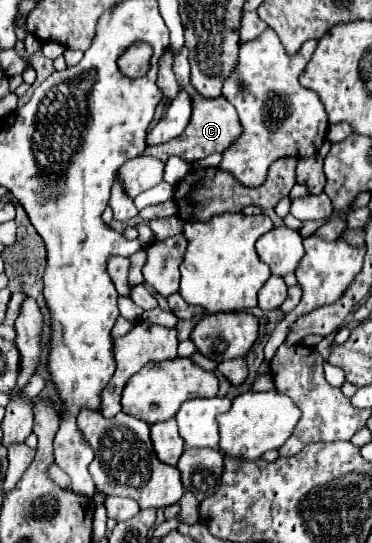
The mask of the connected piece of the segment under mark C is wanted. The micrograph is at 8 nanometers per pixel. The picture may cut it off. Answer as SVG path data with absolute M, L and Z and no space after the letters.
M193 94L193 118L191 118L189 126L183 130L183 134L169 140L169 142L147 146L143 154L155 156L163 162L169 156L179 156L185 162L195 162L195 160L205 158L209 154L223 152L241 132L243 132L243 126L237 118L237 110L233 108L233 104L229 104L225 98L201 98L199 94Z

